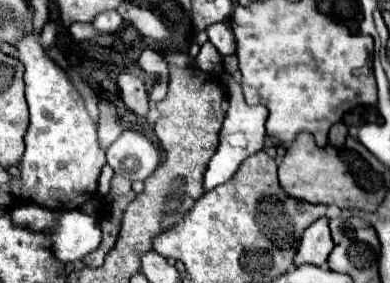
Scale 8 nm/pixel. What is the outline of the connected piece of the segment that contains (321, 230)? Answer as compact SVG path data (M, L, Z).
M320 218L304 230L300 246L294 256L294 266L300 266L300 264L324 266L332 248L334 248L334 242L330 238L328 218Z

